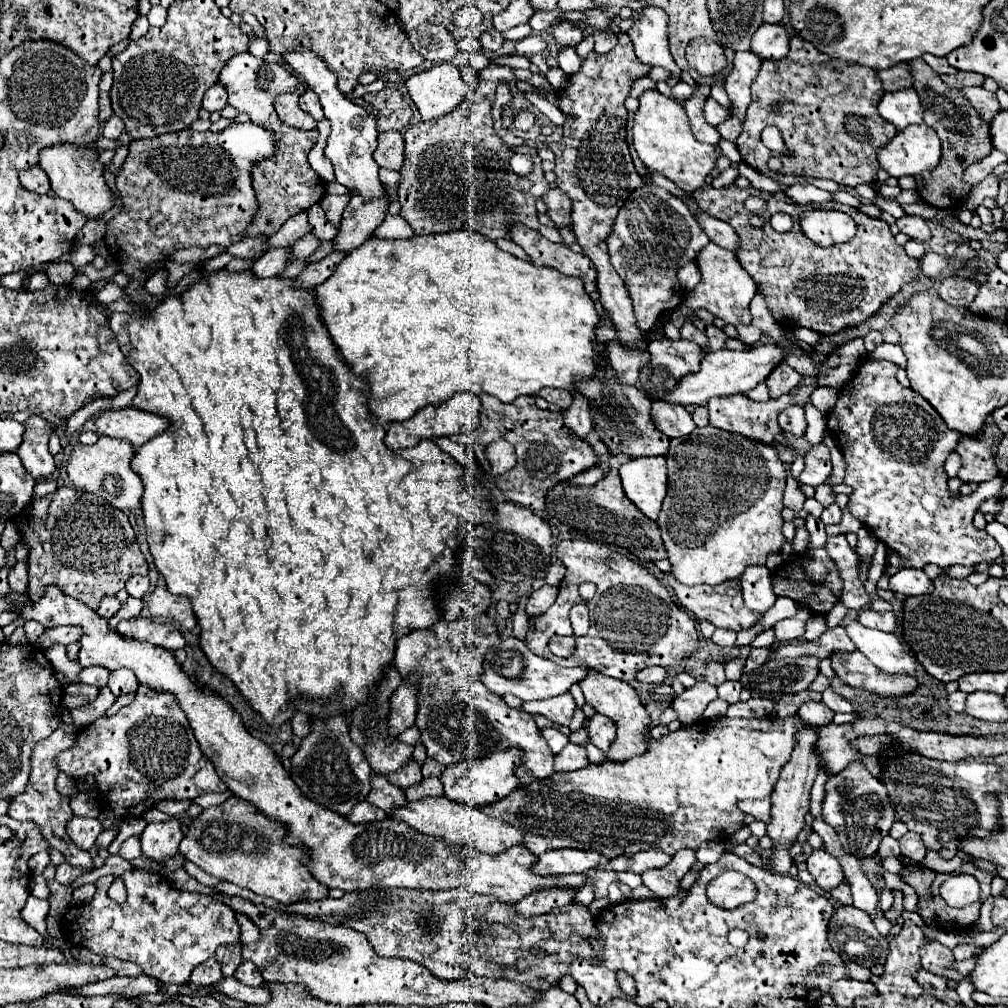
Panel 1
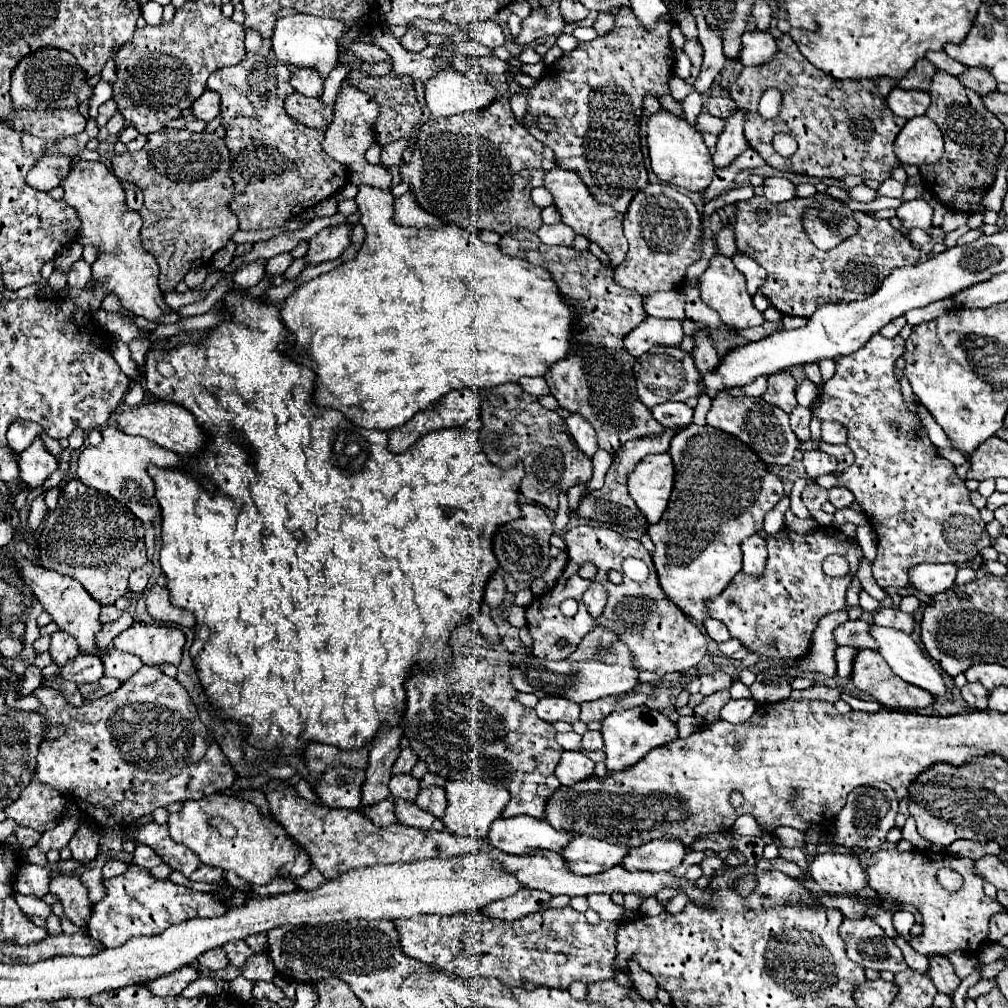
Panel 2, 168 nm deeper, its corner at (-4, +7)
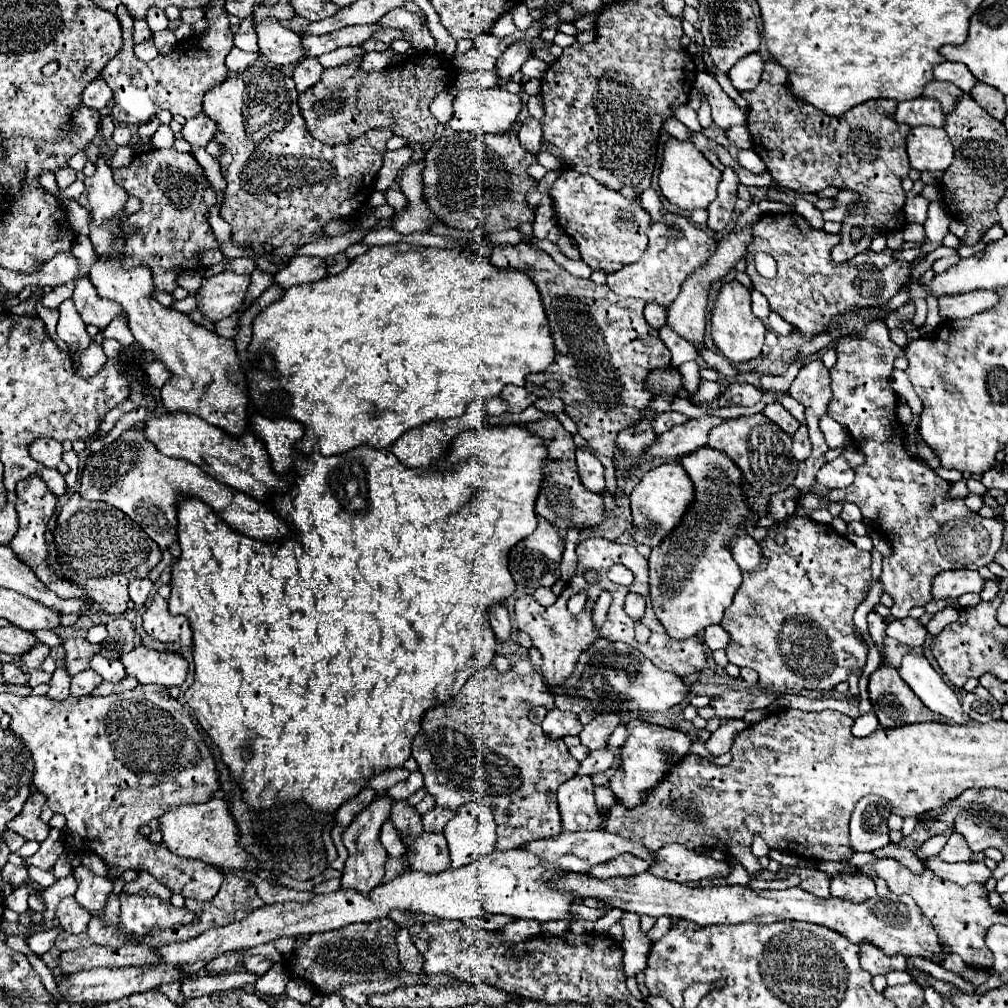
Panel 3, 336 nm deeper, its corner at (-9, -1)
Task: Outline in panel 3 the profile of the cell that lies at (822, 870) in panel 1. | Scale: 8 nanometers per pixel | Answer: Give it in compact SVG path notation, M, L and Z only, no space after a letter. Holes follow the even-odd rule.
M835 873L831 877L831 897L851 899L851 901L865 901L875 897L875 883L865 873Z

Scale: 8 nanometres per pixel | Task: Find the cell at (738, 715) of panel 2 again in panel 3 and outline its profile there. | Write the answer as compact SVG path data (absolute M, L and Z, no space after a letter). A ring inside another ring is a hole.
M727 719L715 733L711 733L711 739L707 741L707 749L711 755L723 755L731 749L735 743L735 737L747 727L743 719Z

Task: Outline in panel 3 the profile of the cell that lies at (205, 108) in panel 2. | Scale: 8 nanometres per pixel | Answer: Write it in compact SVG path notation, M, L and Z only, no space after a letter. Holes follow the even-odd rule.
M199 113L195 119L187 121L183 125L183 137L191 143L191 145L207 145L213 135L217 131L217 125L213 119L209 119L205 113Z

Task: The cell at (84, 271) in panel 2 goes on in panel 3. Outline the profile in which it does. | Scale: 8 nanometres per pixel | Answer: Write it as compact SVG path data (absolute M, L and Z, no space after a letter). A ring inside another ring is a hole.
M89 277L77 279L75 291L73 291L73 301L75 301L75 307L77 307L79 315L83 317L83 321L97 325L101 329L107 327L113 317L123 313L119 303L111 303L111 301L107 303L105 299L99 299Z

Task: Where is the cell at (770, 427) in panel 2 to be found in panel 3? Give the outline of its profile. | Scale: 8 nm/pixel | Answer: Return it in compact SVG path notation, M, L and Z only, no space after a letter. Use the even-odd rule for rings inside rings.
M761 413L729 419L713 427L709 431L709 445L731 455L731 459L739 463L739 469L743 471L747 483L763 497L771 497L791 485L799 471L797 459L791 455L791 435L785 433L779 425L771 423L771 419Z

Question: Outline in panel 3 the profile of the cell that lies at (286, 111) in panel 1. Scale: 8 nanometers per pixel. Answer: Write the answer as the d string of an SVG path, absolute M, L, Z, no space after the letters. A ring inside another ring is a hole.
M413 53L403 63L395 65L395 67L375 71L375 73L361 73L359 63L361 63L361 59L355 59L355 61L349 61L349 63L341 65L341 67L325 69L323 75L321 75L321 81L315 87L311 87L309 91L305 91L303 95L299 95L301 115L305 119L305 125L307 125L309 133L325 145L343 145L343 143L349 143L349 141L357 139L359 135L363 135L369 129L385 127L385 129L391 129L393 135L407 139L409 147L415 145L415 143L431 141L439 121L431 115L429 101L439 91L443 91L447 87L447 83L451 83L455 79L453 61L447 59L447 57L439 57L439 55Z

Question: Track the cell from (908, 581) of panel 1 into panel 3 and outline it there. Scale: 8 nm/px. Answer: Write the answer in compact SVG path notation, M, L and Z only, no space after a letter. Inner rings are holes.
M953 569L935 575L931 585L933 599L959 599L963 593L981 593L985 579L971 569Z

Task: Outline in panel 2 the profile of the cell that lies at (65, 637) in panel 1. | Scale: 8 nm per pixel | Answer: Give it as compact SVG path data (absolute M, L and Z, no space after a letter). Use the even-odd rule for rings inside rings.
M58 631L52 635L52 645L50 645L50 657L52 663L58 667L64 667L70 659L74 659L80 653L76 639L72 639L68 633Z

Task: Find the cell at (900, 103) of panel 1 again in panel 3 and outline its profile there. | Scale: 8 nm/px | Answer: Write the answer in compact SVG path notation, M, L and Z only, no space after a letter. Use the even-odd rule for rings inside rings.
M917 97L909 99L897 105L895 119L897 123L905 123L909 127L917 125L931 125L931 127L943 127L943 111L941 105L935 99Z

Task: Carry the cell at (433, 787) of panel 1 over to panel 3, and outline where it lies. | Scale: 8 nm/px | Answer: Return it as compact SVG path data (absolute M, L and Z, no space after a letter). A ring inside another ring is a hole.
M433 807L431 811L427 811L423 815L423 827L431 833L441 833L445 823L451 819L453 811L447 809L447 807Z

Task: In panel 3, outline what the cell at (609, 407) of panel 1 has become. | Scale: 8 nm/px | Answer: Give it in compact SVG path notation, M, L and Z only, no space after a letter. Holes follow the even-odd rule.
M519 243L519 245L495 245L491 263L505 267L505 269L519 269L527 273L533 283L537 285L549 323L551 323L551 333L555 339L555 363L541 373L529 375L525 387L539 395L539 397L559 397L565 403L565 413L575 421L579 435L605 457L615 457L617 451L617 435L623 429L631 429L639 423L641 419L641 409L645 409L651 401L651 393L643 389L643 379L649 375L653 369L663 369L671 365L671 353L667 345L659 339L659 331L653 329L645 317L643 317L643 299L631 299L631 297L619 297L615 295L609 285L597 285L591 279L581 279L571 273L567 273L559 263L553 261L553 257L545 251L541 251L535 245L529 243ZM547 381L561 381L563 389L561 391L549 391Z

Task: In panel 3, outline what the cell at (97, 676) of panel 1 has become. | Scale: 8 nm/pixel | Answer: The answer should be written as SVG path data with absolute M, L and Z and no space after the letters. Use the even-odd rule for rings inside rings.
M85 669L71 679L71 695L91 695L91 691L101 683L99 675L93 669Z

